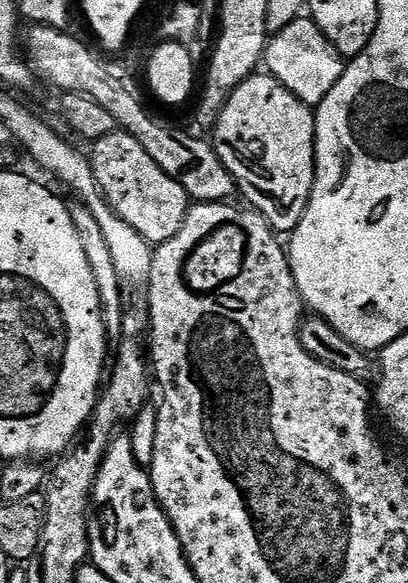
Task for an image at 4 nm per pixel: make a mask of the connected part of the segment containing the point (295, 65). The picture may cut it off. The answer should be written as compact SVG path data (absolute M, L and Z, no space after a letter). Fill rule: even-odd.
M301 16L293 20L293 24L281 28L281 32L270 35L265 51L266 73L289 88L289 92L293 92L293 96L297 96L297 100L301 100L306 106L319 107L325 96L333 92L333 84L337 84L344 69L344 59L310 17Z

